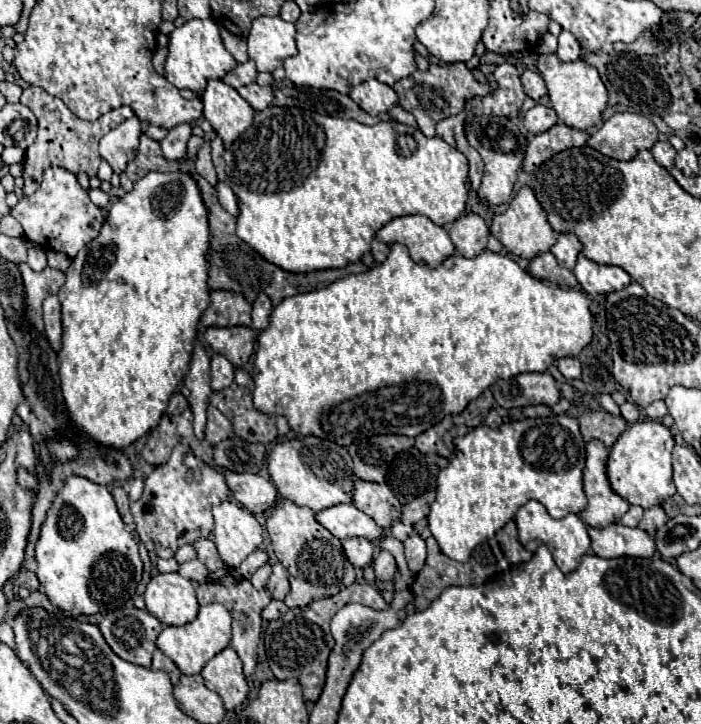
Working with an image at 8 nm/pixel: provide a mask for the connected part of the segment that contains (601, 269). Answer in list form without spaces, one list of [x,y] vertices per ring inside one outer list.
[[[579,255],[577,265],[573,269],[579,285],[587,293],[609,293],[609,291],[619,291],[621,287],[631,283],[631,277],[621,269],[621,267],[609,267],[609,265],[599,265],[585,255]]]

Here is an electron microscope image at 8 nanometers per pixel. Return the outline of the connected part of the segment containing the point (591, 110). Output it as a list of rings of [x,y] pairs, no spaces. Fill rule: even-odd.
[[[539,53],[537,55],[537,69],[539,69],[541,77],[545,79],[551,105],[553,105],[557,117],[565,125],[585,131],[601,121],[601,113],[607,105],[607,89],[601,83],[601,77],[595,67],[587,65],[581,59],[575,63],[565,63],[555,53],[549,53],[549,55]]]

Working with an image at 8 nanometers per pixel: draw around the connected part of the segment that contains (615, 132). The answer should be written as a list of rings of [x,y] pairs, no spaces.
[[[615,113],[595,135],[587,139],[587,145],[611,159],[629,161],[639,151],[651,149],[657,139],[659,131],[643,115]]]

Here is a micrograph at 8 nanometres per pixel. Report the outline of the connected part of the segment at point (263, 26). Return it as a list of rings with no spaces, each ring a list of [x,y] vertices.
[[[257,17],[247,37],[249,59],[255,61],[257,71],[273,71],[283,65],[287,57],[297,53],[295,25],[281,17]]]

